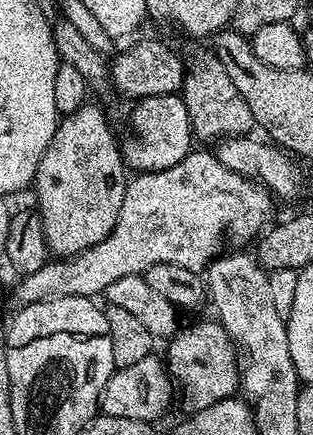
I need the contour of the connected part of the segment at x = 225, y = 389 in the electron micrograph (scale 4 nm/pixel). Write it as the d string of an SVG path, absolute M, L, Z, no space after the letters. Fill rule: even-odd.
M212 320L203 321L187 329L185 327L168 342L168 345L168 370L178 384L183 384L181 403L184 412L195 414L217 401L232 398L240 390L240 354L222 323Z

